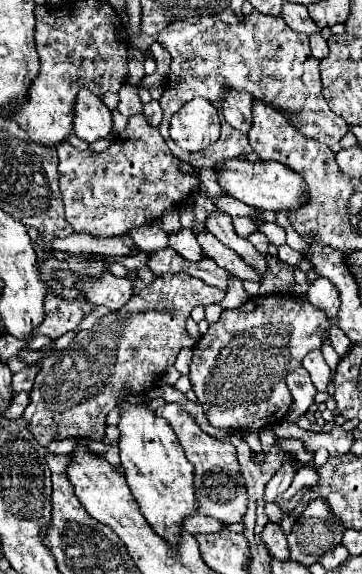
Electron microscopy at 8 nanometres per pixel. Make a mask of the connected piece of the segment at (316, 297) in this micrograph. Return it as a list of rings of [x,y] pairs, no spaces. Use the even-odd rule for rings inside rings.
[[[323,277],[315,279],[307,291],[307,299],[313,307],[321,309],[323,313],[327,313],[329,321],[335,325],[337,323],[337,315],[339,315],[339,295],[337,289],[325,281]]]

